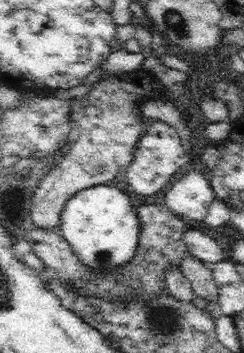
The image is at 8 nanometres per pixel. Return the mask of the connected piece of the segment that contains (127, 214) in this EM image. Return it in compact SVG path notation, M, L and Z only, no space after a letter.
M107 184L94 185L78 191L67 200L59 228L81 261L94 270L112 270L127 264L139 245L140 223L127 195Z

